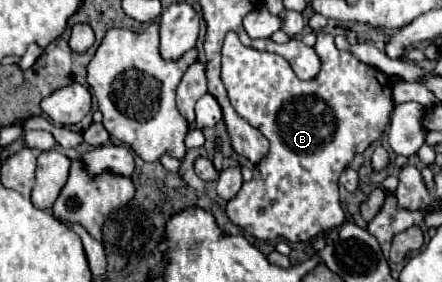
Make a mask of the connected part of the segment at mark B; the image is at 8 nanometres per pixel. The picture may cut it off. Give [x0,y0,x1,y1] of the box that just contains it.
[221,33,393,241]

